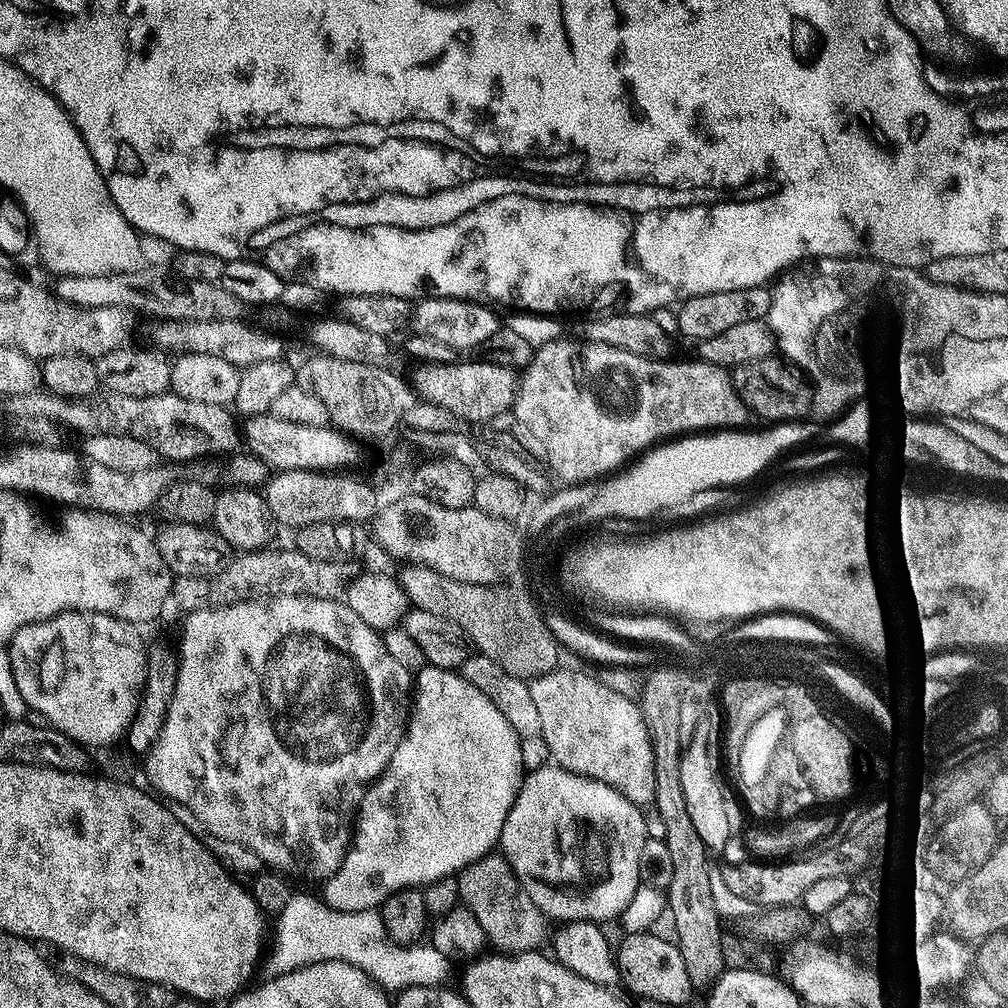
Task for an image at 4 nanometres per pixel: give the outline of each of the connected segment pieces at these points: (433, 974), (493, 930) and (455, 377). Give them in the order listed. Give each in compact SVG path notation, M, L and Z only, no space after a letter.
M294 894L290 902L286 902L284 909L275 917L276 946L272 950L272 958L266 962L266 968L268 964L272 976L280 976L283 972L293 972L318 962L346 962L350 966L358 966L362 974L369 976L388 994L399 994L405 988L434 988L447 981L444 979L448 976L449 957L438 954L438 950L434 950L431 942L399 944L390 938L390 934L386 934L386 926L382 926L382 918L377 909L338 912L319 899L316 900Z
M489 854L478 858L470 866L466 866L458 873L456 885L460 891L460 904L478 918L478 926L482 926L484 939L493 949L504 954L530 952L545 943L544 913L534 906L530 894L520 885L520 879L512 873L512 868L507 860L500 854Z
M483 358L475 359L465 364L453 362L421 367L424 369L412 378L417 397L450 410L450 414L458 414L458 418L467 420L472 426L501 419L516 400L517 373L504 364L491 364Z

